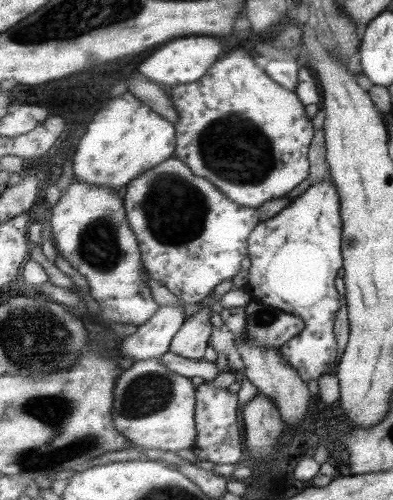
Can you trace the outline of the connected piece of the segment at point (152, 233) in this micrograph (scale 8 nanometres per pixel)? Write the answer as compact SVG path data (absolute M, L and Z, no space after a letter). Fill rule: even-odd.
M170 157L133 179L121 193L129 229L140 250L142 267L150 279L164 285L182 303L199 303L211 289L239 272L241 259L248 255L248 238L260 222L256 208L233 203L208 179L193 175L181 160Z

